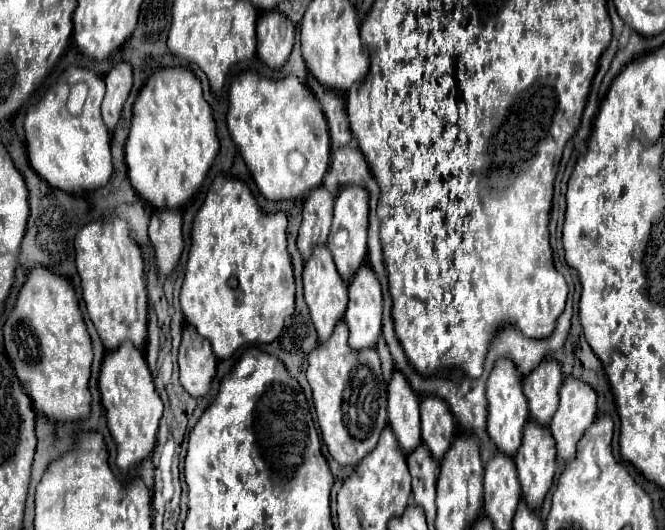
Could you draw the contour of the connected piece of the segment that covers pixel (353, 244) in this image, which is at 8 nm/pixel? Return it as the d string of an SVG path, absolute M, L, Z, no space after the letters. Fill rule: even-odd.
M343 186L337 200L335 200L335 212L333 212L333 230L329 236L329 250L335 258L335 266L339 274L349 282L355 274L355 270L365 262L367 256L367 226L369 226L369 192L361 186ZM343 232L341 238L335 240L335 234Z

